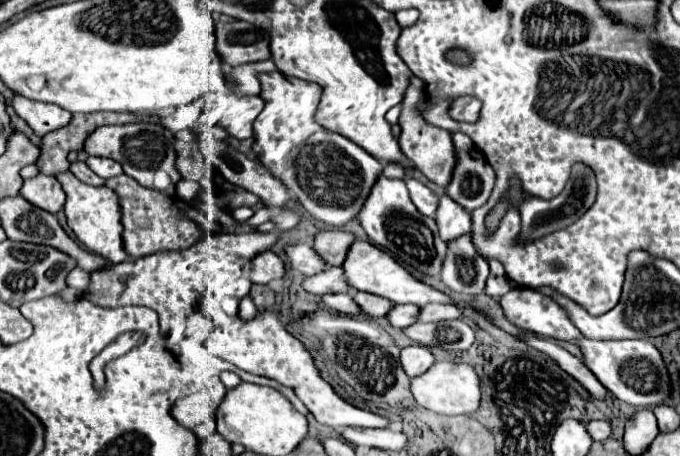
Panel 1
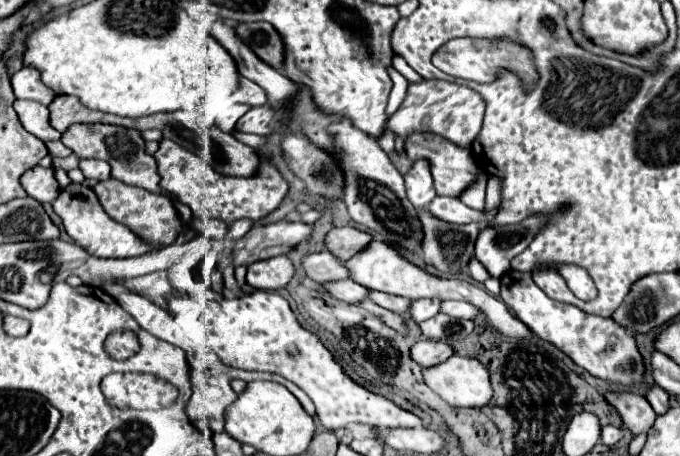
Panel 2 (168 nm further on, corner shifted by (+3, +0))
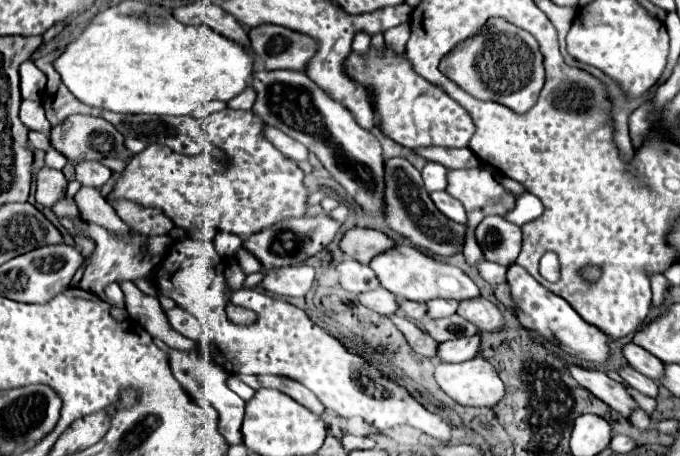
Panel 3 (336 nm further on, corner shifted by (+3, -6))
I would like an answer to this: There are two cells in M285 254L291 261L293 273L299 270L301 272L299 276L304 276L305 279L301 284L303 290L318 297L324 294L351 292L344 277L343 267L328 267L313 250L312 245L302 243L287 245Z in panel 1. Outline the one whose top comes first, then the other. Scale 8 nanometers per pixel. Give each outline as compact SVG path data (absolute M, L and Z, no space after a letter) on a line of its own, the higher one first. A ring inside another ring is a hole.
M302 243L287 245L285 254L291 261L290 267L293 273L297 273L297 270L301 272L299 276L310 277L323 273L323 270L328 268L328 264L318 256L312 245Z
M328 267L323 273L304 277L303 290L318 297L324 294L348 293L351 292L344 277L343 267Z

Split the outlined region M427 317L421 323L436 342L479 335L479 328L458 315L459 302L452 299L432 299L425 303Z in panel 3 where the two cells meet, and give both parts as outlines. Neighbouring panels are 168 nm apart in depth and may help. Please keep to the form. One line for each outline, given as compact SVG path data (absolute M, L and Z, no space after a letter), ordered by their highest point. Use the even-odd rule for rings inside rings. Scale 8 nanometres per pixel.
M432 299L425 303L427 319L438 320L457 313L459 302L452 299Z
M458 313L438 320L426 318L421 326L431 338L439 343L479 335L479 328L459 316Z

